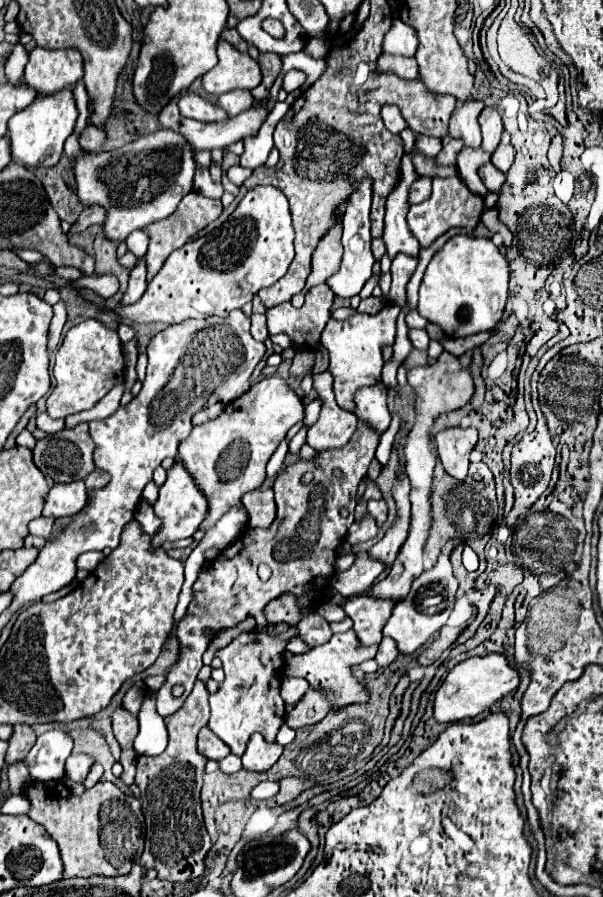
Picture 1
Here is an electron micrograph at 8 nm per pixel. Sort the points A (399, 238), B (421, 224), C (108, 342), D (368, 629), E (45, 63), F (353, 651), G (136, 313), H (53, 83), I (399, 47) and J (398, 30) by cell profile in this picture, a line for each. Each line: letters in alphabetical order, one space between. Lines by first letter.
A
B
C
D
E H
F
G
I J

